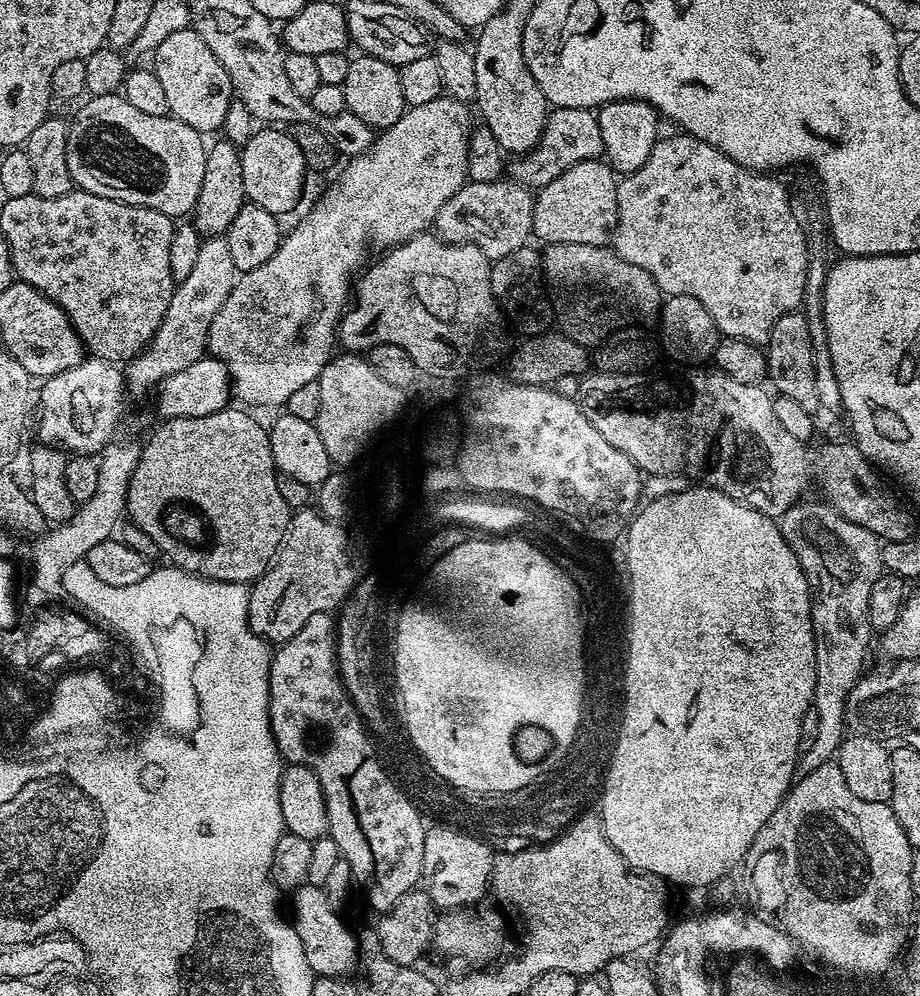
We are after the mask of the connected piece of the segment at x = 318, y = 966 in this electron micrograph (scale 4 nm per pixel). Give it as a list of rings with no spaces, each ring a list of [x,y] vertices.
[[[303,883],[291,893],[292,904],[296,907],[294,927],[302,942],[302,950],[306,950],[306,962],[310,962],[313,973],[320,976],[348,978],[357,971],[362,957],[358,947],[358,936],[344,925],[344,920],[335,912],[333,901],[319,884]]]

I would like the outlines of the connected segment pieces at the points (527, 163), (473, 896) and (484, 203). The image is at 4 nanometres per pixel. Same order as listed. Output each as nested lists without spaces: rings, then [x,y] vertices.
[[[552,108],[548,113],[548,121],[544,123],[544,132],[535,148],[523,157],[524,160],[517,166],[515,175],[529,189],[544,188],[558,174],[570,170],[583,160],[597,159],[603,153],[602,130],[596,121],[596,112],[591,108]]]
[[[456,826],[429,827],[424,833],[423,883],[432,903],[440,910],[456,910],[468,906],[471,900],[480,900],[489,891],[494,875],[494,852],[479,836],[469,834]]]
[[[501,178],[477,184],[464,183],[438,210],[434,221],[435,235],[446,244],[478,246],[478,250],[490,258],[512,257],[529,243],[534,216],[533,193],[523,183],[512,180]]]

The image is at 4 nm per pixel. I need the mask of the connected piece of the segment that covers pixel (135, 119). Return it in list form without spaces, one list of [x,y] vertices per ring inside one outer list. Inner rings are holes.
[[[120,94],[92,96],[80,106],[76,117],[71,118],[68,125],[66,146],[66,166],[70,166],[73,185],[82,192],[153,208],[173,218],[187,217],[196,206],[202,190],[202,178],[206,174],[208,154],[202,133],[171,114],[145,114],[138,110],[138,106],[130,106],[130,102]]]

